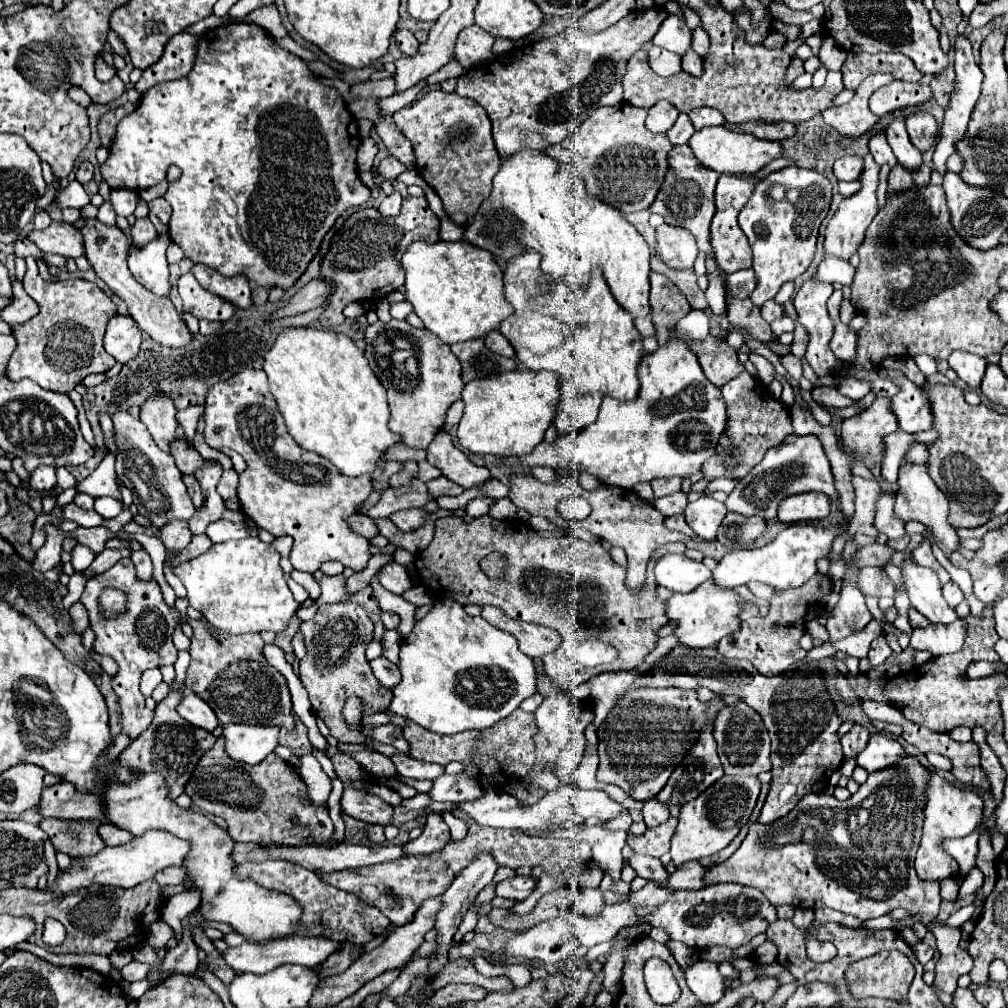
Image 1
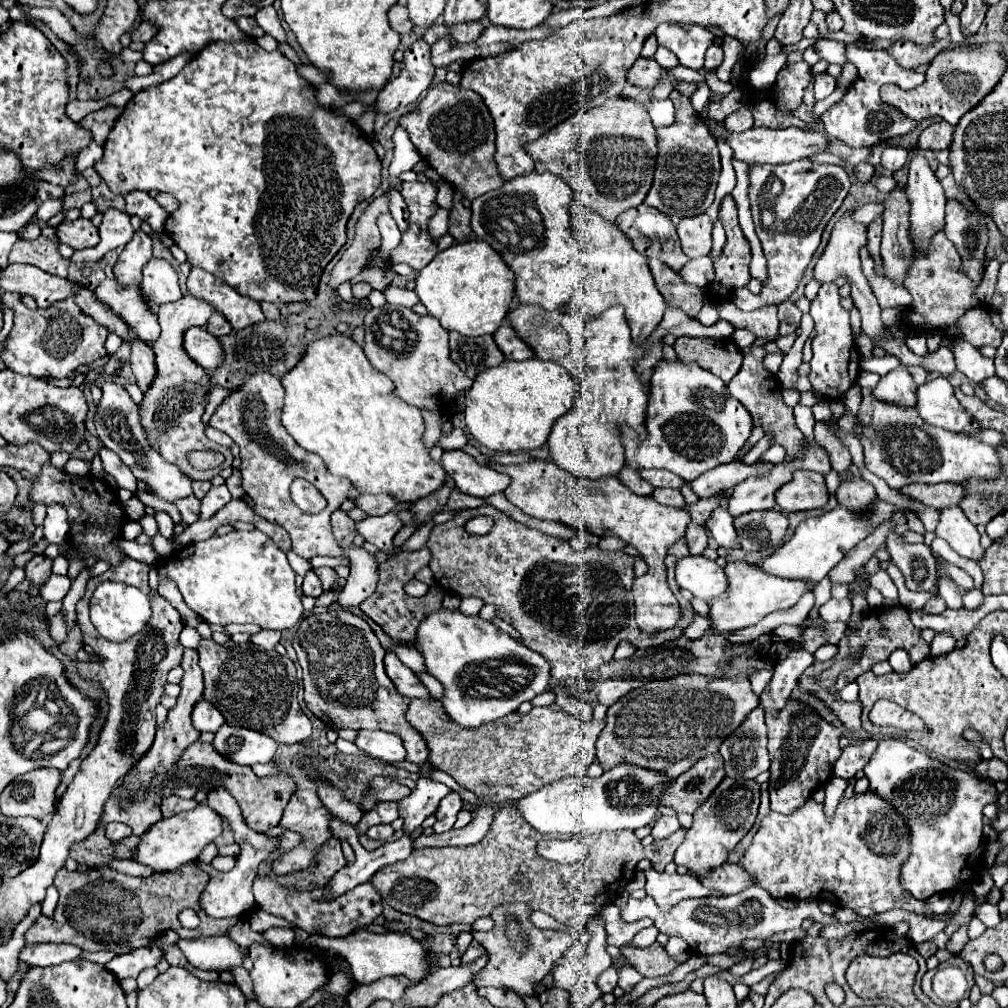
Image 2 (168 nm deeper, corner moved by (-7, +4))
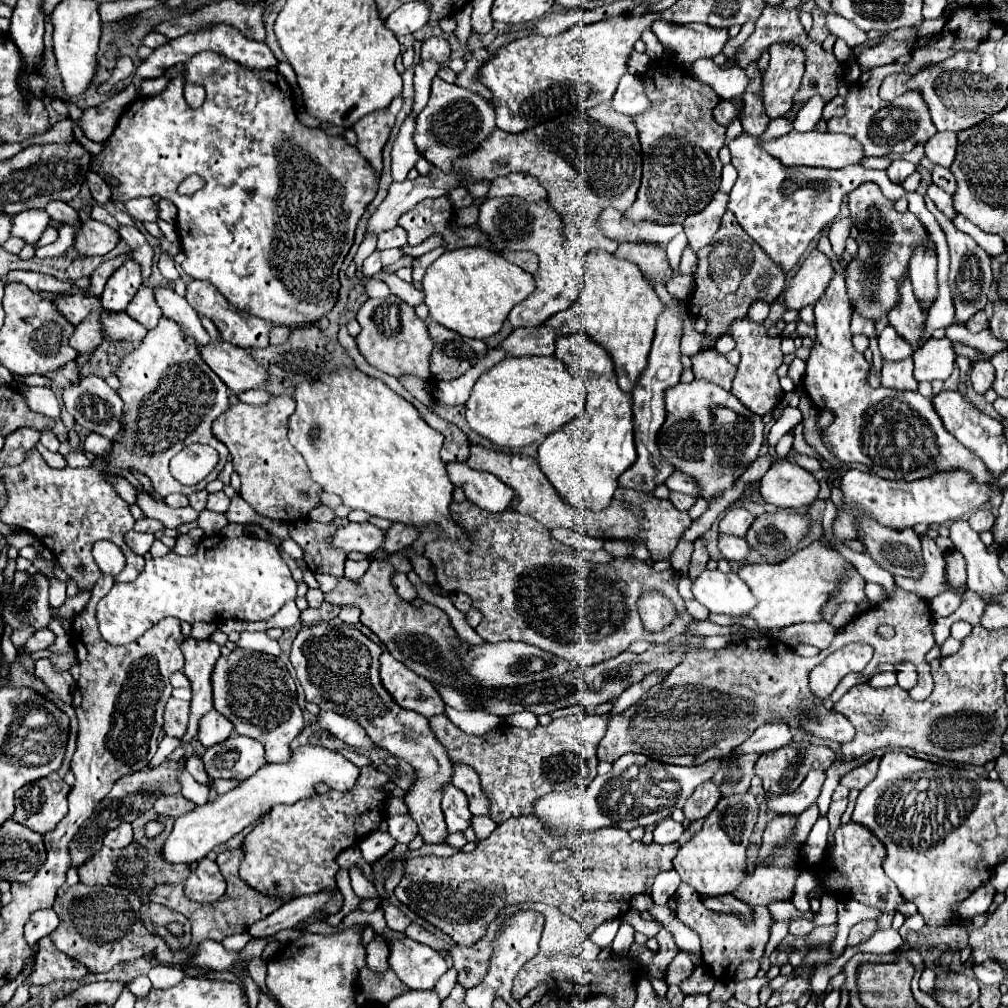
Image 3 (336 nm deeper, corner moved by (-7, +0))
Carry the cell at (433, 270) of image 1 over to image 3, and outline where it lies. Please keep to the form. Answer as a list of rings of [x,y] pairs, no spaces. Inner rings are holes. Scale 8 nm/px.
[[[485,247],[445,251],[429,265],[421,283],[429,317],[443,327],[457,331],[459,335],[473,339],[487,339],[495,335],[509,311],[535,289],[533,277],[529,273]]]

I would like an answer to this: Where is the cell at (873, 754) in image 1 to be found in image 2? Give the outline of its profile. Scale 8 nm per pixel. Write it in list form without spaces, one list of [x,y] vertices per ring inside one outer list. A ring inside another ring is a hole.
[[[883,739],[871,761],[865,767],[865,775],[869,779],[869,791],[879,793],[891,805],[895,805],[897,813],[905,817],[909,825],[909,841],[911,853],[901,869],[901,885],[907,889],[915,899],[925,901],[935,893],[951,893],[959,885],[971,885],[973,879],[979,877],[981,871],[981,857],[983,857],[983,807],[987,803],[997,801],[997,789],[991,781],[975,775],[973,771],[951,769],[937,759],[931,759],[927,753],[921,753],[909,747],[903,739]],[[981,849],[981,857],[975,863],[973,855]]]

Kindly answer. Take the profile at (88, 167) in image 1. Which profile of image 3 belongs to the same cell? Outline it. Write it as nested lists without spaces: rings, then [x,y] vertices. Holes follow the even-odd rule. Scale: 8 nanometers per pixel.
[[[93,171],[87,173],[87,185],[91,189],[91,195],[93,199],[99,203],[99,205],[105,205],[109,199],[111,199],[111,191],[109,191],[109,185]]]

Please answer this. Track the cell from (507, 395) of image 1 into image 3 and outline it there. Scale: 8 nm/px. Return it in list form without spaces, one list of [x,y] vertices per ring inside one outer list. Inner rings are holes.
[[[505,357],[485,371],[467,401],[467,423],[497,447],[527,447],[581,415],[585,391],[555,357]]]

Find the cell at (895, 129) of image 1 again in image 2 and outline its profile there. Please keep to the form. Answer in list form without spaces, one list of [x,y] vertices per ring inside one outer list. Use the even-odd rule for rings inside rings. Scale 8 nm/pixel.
[[[911,151],[913,159],[909,163],[909,181],[907,181],[907,199],[911,203],[911,211],[909,211],[909,223],[911,223],[911,239],[915,241],[915,251],[917,253],[925,253],[927,247],[931,245],[933,235],[937,235],[937,231],[943,229],[943,211],[945,211],[945,191],[941,187],[941,183],[935,179],[927,159],[923,155],[919,155],[917,151]]]

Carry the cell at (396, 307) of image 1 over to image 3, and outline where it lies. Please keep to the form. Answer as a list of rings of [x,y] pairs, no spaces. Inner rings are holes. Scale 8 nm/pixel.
[[[389,275],[389,277],[385,279],[385,283],[387,283],[387,287],[391,289],[391,293],[397,295],[397,297],[401,297],[401,301],[405,301],[407,305],[415,307],[415,305],[423,303],[423,291],[415,289],[415,287],[413,287],[411,283],[407,283],[407,281],[401,281],[397,275]]]

